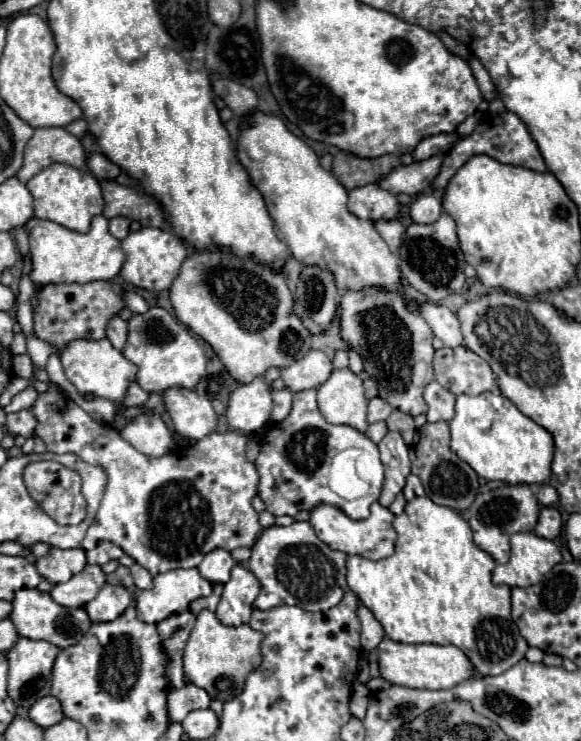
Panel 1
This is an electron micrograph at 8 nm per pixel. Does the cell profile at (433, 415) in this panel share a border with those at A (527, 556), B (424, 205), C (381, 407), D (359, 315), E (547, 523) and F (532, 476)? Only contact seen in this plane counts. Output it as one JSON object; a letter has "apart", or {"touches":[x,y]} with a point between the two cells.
{"A":"apart","B":"apart","C":"apart","D":{"touches":[423,395]},"E":"apart","F":{"touches":[453,409]}}

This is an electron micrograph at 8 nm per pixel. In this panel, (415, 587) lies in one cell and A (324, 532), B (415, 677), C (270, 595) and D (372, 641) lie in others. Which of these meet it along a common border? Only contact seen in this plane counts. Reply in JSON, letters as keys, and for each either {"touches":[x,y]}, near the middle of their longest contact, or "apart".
{"A":{"touches":[383,557]},"B":{"touches":[439,644]},"C":{"touches":[346,573]},"D":{"touches":[374,617]}}

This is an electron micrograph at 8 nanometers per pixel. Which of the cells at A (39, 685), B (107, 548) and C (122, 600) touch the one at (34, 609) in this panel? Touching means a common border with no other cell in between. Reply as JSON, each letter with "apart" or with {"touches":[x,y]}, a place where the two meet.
{"A":{"touches":[41,640]},"B":"apart","C":{"touches":[87,614]}}

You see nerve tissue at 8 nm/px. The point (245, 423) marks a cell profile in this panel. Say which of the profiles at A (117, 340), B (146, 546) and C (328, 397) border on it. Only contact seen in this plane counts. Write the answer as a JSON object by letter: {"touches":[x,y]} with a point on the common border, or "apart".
{"A":"apart","B":{"touches":[240,432]},"C":"apart"}

